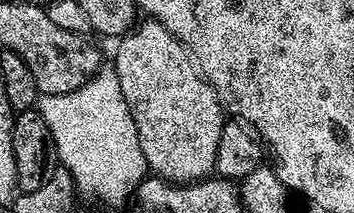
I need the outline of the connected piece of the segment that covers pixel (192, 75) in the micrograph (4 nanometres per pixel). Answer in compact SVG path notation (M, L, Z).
M141 20L132 30L121 35L116 46L111 65L119 76L123 100L127 100L127 108L131 108L131 120L135 120L135 132L139 132L139 148L143 148L149 170L156 177L178 184L210 177L214 173L215 152L219 152L219 136L225 127L227 114L216 92L202 78L185 45L167 32L161 22Z

